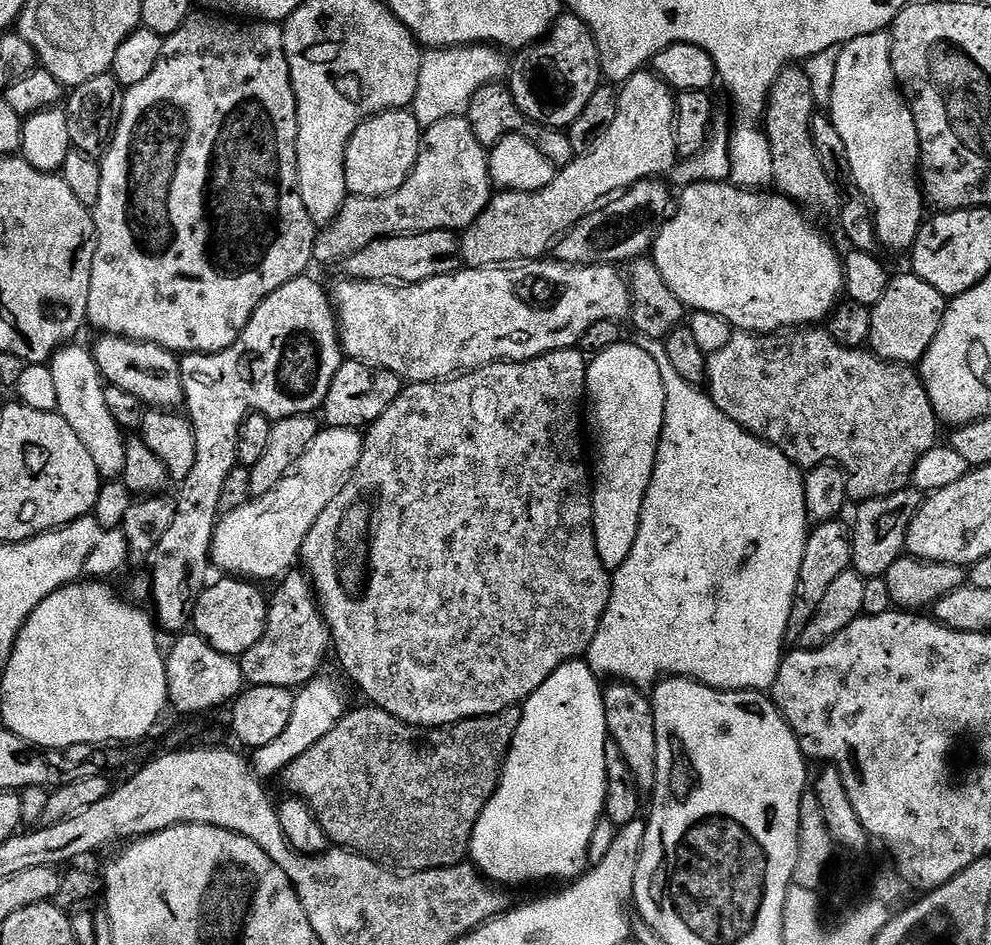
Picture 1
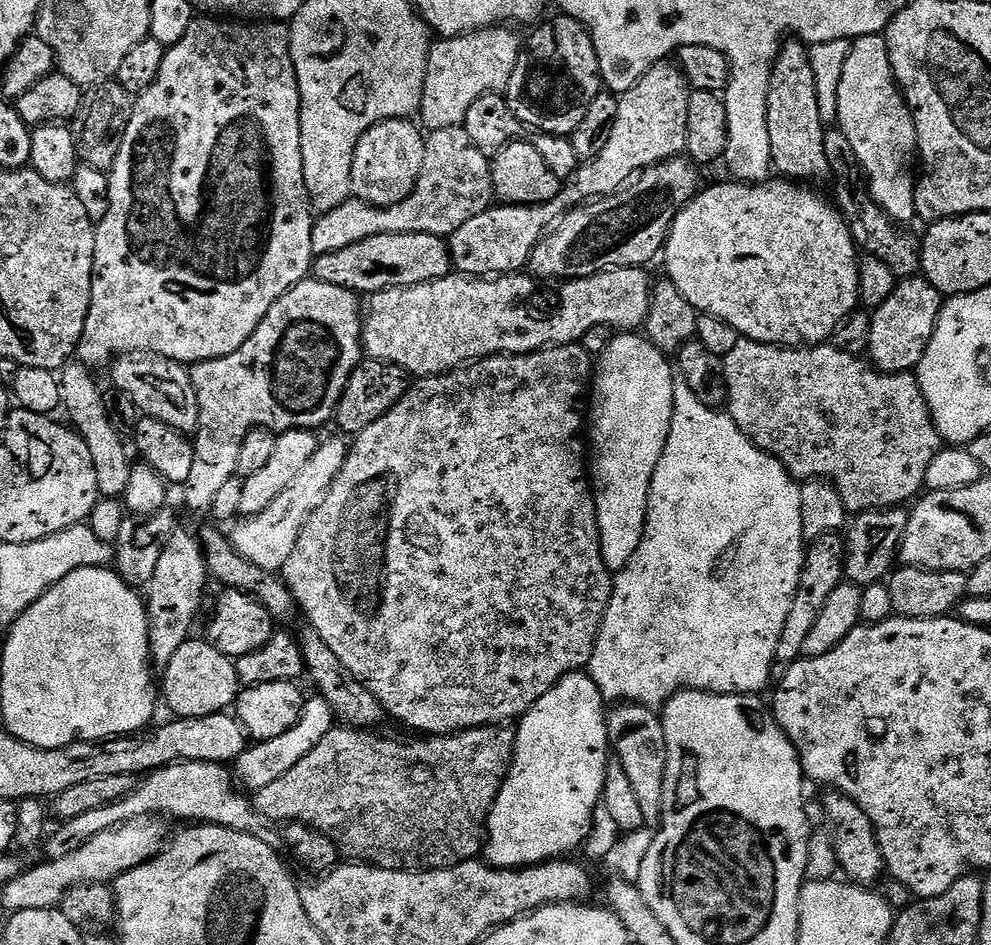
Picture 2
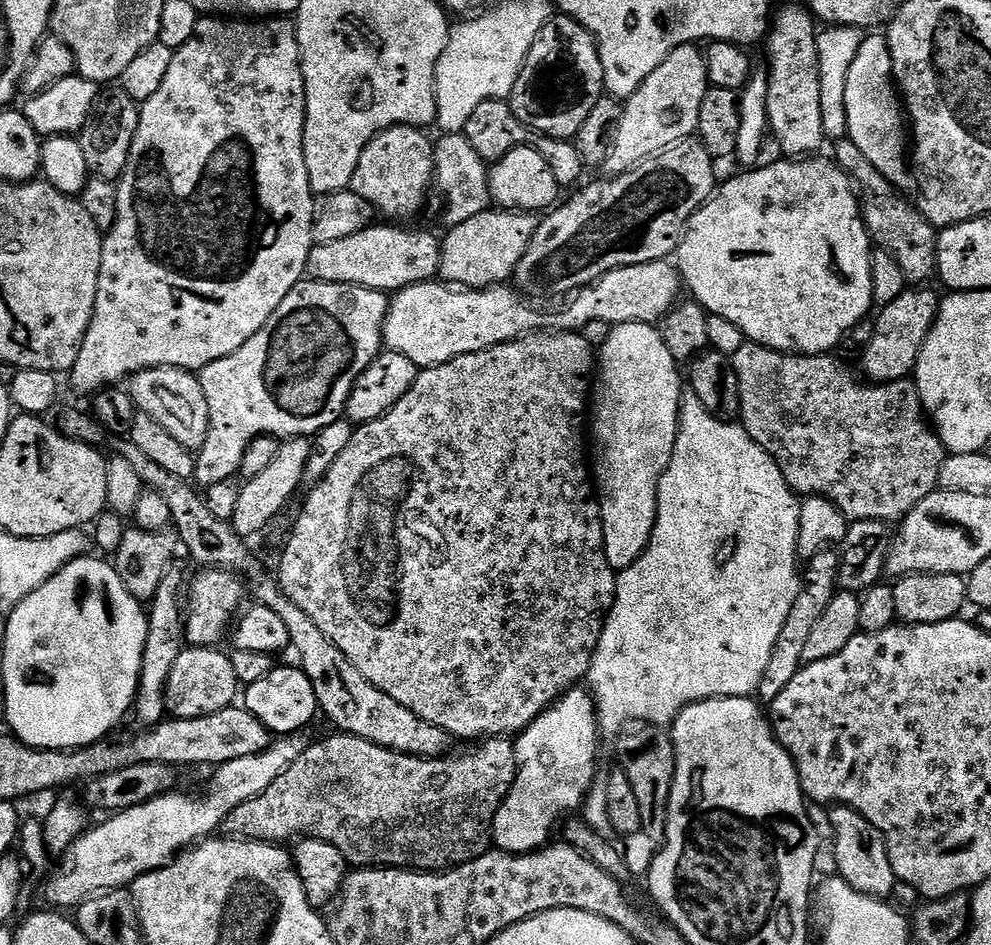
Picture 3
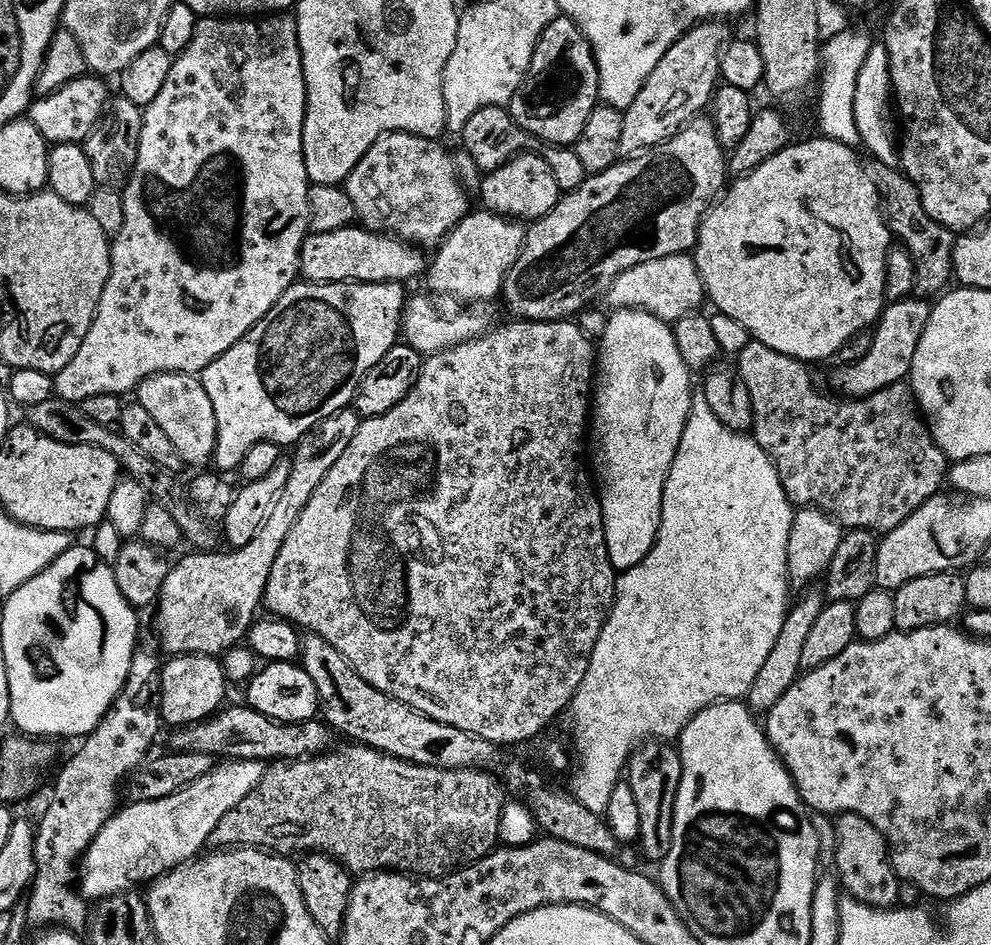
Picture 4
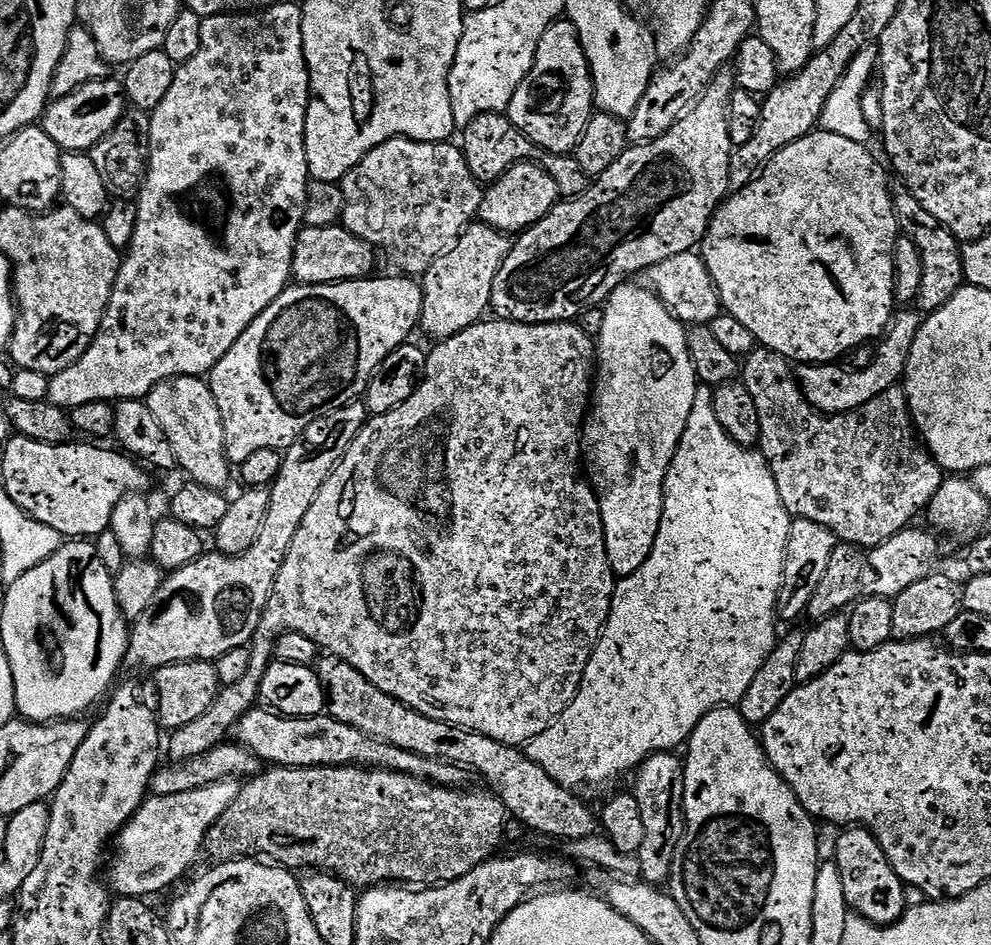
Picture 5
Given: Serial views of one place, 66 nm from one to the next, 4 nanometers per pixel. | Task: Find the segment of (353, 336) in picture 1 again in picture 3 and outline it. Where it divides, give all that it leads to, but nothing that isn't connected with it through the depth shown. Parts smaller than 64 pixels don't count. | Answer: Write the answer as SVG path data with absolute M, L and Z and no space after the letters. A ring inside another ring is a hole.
M655 260L634 266L610 270L593 284L571 293L568 305L549 318L547 327L562 332L580 330L588 322L603 321L611 326L618 324L651 324L663 320L670 309L681 299L682 281L675 263ZM444 282L411 284L409 288L401 288L391 297L384 319L384 344L389 352L406 354L406 358L410 358L410 362L414 362L417 369L433 368L462 354L481 352L504 344L507 340L517 340L527 333L543 329L543 318L527 303L531 304L512 286L457 290Z

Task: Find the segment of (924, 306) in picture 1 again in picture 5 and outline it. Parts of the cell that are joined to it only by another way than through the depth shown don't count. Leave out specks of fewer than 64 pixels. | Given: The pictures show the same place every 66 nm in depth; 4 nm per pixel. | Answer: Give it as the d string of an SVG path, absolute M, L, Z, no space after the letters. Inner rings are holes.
M897 311L888 331L875 345L870 366L865 368L849 368L836 362L799 365L795 369L796 380L804 391L804 397L817 412L823 412L825 416L837 416L843 412L858 410L858 406L866 406L866 402L870 402L870 398L878 398L882 390L897 387L903 381L910 350L914 346L914 338L918 338L921 323L922 316L919 311Z

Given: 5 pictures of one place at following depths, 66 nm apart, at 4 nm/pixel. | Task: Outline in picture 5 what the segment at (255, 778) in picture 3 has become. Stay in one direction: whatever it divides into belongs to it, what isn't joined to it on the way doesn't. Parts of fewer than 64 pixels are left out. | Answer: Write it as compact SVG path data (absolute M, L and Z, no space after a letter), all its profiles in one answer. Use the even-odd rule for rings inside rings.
M239 779L223 780L213 782L211 786L202 786L198 790L189 790L187 794L149 795L114 841L114 851L110 856L112 869L109 870L108 876L106 872L111 891L120 898L152 898L148 896L154 895L155 892L164 892L171 884L178 883L195 866L200 851L205 851L208 831L216 825L218 818L222 818L222 814L226 814L226 810L230 810L230 802L238 798L241 787Z

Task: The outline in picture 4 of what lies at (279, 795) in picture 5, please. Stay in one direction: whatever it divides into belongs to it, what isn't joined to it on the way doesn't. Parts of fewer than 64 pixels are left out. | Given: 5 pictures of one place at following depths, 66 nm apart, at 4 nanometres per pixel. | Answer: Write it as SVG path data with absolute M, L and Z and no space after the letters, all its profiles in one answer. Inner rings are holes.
M355 742L345 743L345 748L337 747L336 756L333 754L321 754L306 760L293 760L291 762L276 762L265 771L262 782L218 826L214 826L210 844L216 850L228 850L233 846L251 846L261 850L271 850L276 854L307 854L309 852L324 852L332 856L342 867L347 868L352 874L375 874L377 872L394 872L397 874L411 874L416 878L439 878L451 876L452 873L468 867L469 864L477 864L482 858L486 858L495 852L501 843L500 819L504 813L506 803L505 785L493 773L477 771L473 768L431 768L426 765L411 764L393 756L387 756L385 752L379 752L373 748L367 748L365 744Z

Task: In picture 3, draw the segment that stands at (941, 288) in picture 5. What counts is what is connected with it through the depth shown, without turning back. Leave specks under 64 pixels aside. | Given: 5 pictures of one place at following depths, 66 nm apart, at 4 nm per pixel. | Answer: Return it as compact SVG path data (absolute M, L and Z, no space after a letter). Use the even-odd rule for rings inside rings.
M847 138L835 141L834 159L836 165L852 177L853 185L858 189L860 198L860 215L864 218L864 224L868 228L873 245L877 249L886 250L902 266L902 274L905 281L912 286L924 286L929 283L928 279L937 275L936 270L936 238L937 229L920 213L919 207L912 204L907 195L897 192L870 162L866 162L866 154L854 146L854 142Z

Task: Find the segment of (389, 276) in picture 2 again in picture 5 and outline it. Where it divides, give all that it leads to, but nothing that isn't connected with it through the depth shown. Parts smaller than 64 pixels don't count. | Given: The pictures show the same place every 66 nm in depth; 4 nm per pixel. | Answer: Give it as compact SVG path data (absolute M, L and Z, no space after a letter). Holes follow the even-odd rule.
M310 224L301 228L296 235L292 280L296 284L337 284L347 280L362 280L377 271L375 255L373 245L367 244L340 224Z

